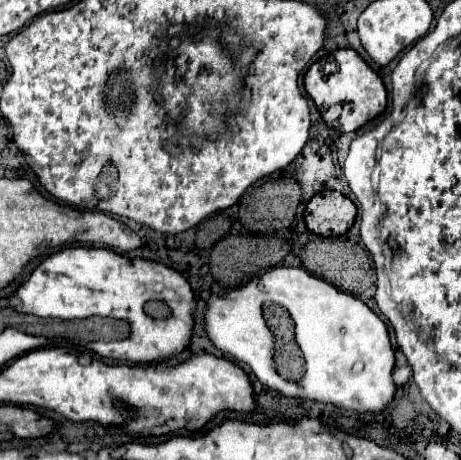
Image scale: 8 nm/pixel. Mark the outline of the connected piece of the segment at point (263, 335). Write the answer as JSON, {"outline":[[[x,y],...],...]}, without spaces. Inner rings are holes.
{"outline":[[[272,267],[268,273],[250,279],[246,285],[236,287],[232,291],[226,291],[224,295],[212,295],[208,301],[208,309],[204,315],[206,323],[206,333],[210,341],[228,357],[232,357],[238,363],[248,365],[254,375],[264,383],[266,387],[286,395],[286,397],[300,397],[300,399],[310,399],[310,401],[320,401],[320,403],[330,403],[348,411],[358,411],[358,413],[376,413],[386,409],[386,405],[394,399],[396,385],[392,381],[392,371],[394,371],[394,349],[390,345],[388,329],[384,321],[360,299],[354,295],[348,295],[334,285],[326,283],[320,277],[310,275],[302,267]],[[264,303],[278,303],[286,307],[298,323],[298,345],[304,353],[306,359],[306,373],[298,383],[284,381],[276,369],[274,369],[274,355],[276,355],[276,339],[272,337],[272,331],[268,329],[262,307]]]}

